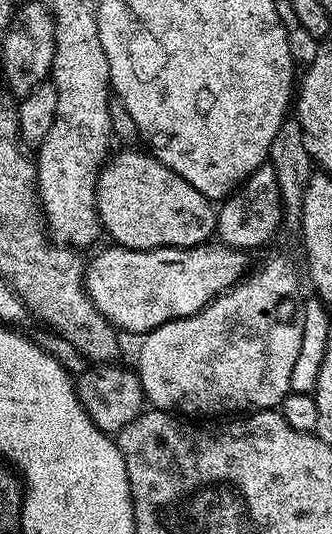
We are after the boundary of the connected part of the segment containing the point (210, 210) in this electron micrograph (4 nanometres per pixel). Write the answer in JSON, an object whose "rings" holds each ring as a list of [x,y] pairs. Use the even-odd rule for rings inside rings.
{"rings":[[[142,148],[119,151],[111,153],[98,171],[96,188],[98,218],[117,245],[155,250],[161,246],[201,246],[215,237],[218,215],[211,199],[196,192],[184,176],[176,176],[153,153]]]}

